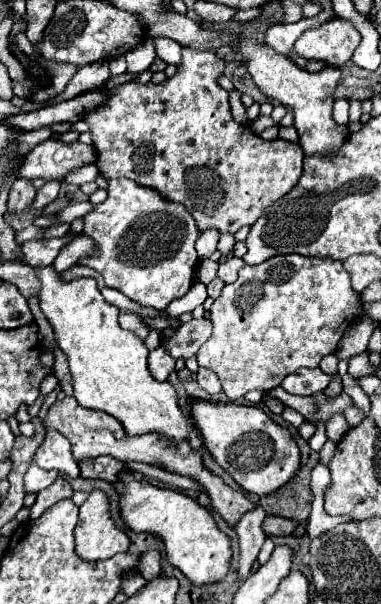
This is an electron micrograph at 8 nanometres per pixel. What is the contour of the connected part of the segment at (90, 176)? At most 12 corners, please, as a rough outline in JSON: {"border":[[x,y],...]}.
{"border":[[94,163],[72,169],[64,183],[82,185],[98,177]]}

